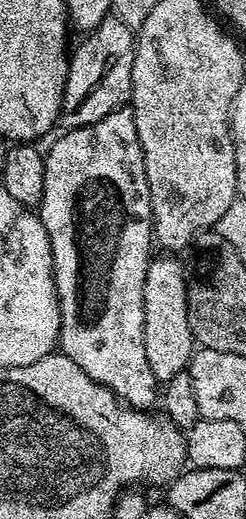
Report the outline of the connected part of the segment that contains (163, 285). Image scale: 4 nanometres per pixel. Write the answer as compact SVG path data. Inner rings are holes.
M156 255L148 262L146 271L146 287L144 288L144 346L146 347L146 360L150 363L150 371L156 376L157 382L166 383L174 379L174 375L185 372L189 361L192 360L194 342L190 323L188 322L188 287L189 282L184 281L184 269L176 262L172 255Z

